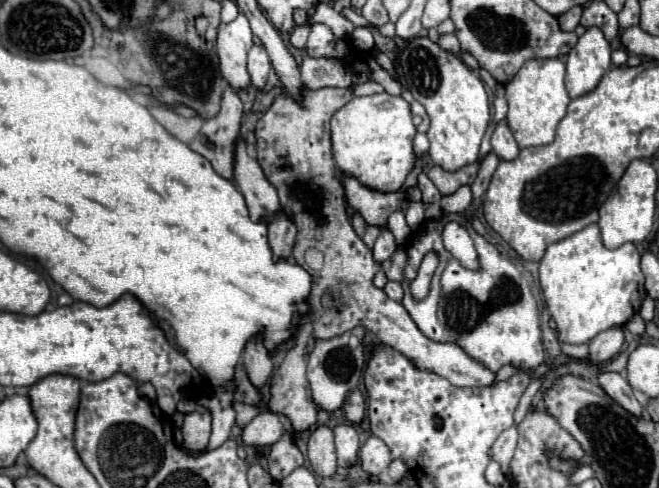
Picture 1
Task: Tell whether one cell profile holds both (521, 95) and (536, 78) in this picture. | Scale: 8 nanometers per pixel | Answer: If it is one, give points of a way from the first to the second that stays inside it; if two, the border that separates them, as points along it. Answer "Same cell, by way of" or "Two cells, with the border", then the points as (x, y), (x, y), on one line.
Same cell, by way of (524, 83)

